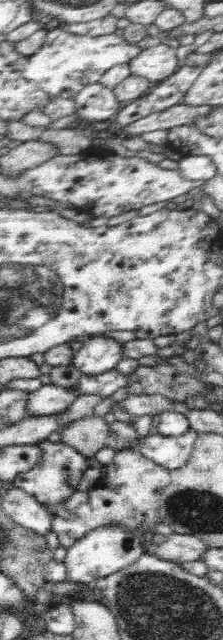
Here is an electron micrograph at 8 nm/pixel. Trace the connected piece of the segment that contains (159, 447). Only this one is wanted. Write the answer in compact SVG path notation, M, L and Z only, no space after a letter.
M191 427L177 437L165 437L159 433L149 434L132 440L128 447L123 449L139 452L164 470L177 470L187 464L199 434L201 433L197 433Z

